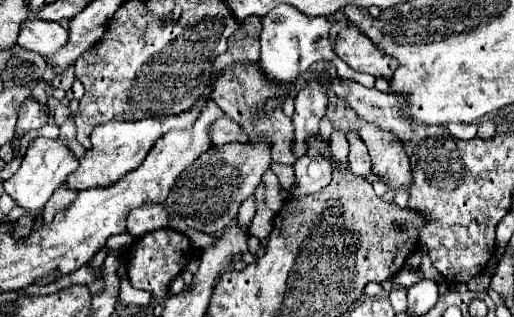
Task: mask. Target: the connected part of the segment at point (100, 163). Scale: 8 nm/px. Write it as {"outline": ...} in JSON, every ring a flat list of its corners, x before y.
{"outline":[[211,86,205,90,203,98,195,104,195,108,191,108,189,112,183,112,179,116,169,116,169,118,145,118,139,122,107,122,101,124,99,128,95,128,91,132,91,148,85,152,83,158,79,158,79,168,67,176,65,186,69,186,71,190,87,190,87,188,97,188,97,186,111,186,111,182,117,182,119,178,123,178,123,174,135,170,135,166,139,166,139,162,143,162,143,158,147,156,147,152,151,150,151,146,155,144,157,138,161,138,163,134,167,134,173,128,191,128,199,116,199,110,203,106,205,100,211,98]]}

